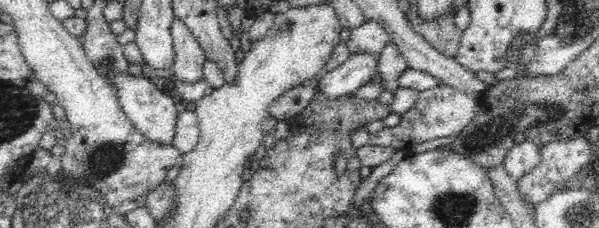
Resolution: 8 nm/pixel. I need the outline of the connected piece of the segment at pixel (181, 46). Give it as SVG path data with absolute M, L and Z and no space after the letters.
M178 17L172 21L171 35L175 57L171 70L180 82L194 84L202 80L205 52L187 24Z

